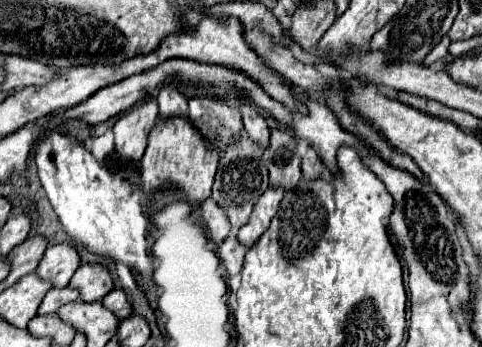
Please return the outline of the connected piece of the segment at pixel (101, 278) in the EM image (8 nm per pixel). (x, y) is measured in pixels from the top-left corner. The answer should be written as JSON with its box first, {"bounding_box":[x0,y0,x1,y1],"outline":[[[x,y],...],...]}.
{"bounding_box":[69,263,113,303],"outline":[[[95,263],[95,265],[81,265],[69,287],[77,287],[81,291],[81,299],[91,303],[91,301],[101,301],[111,289],[113,289],[113,277],[107,267]]]}

